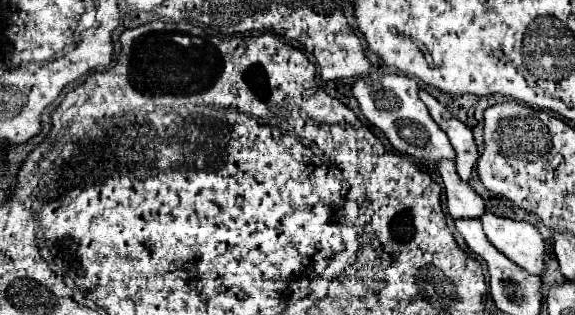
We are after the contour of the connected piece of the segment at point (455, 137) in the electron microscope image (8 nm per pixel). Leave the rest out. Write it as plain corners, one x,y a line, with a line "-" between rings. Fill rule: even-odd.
419,90
419,98
423,100
423,104
427,106
431,118
435,120
435,124
449,136
451,146
455,150
455,166
457,166
457,174
463,182
469,182
471,170
477,162
477,146
473,140
471,130
459,122
457,118
453,118
447,108
443,104
439,104
429,92

